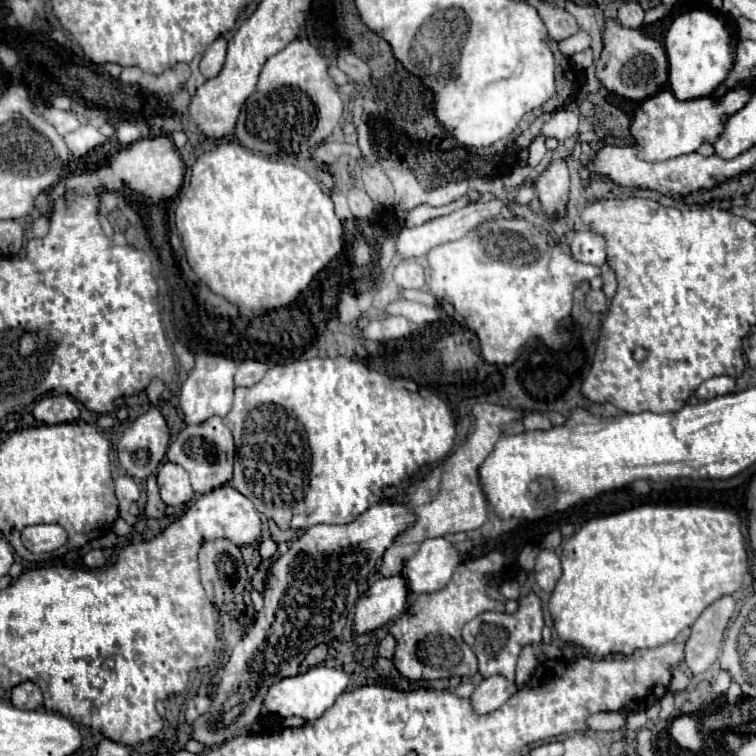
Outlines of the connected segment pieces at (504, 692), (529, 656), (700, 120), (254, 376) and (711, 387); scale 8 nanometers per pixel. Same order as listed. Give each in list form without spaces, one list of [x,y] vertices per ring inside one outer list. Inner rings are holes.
[[[492,676],[492,678],[482,680],[474,688],[470,696],[470,704],[476,714],[490,714],[498,710],[514,692],[516,688],[512,684],[506,684],[502,676]]]
[[[532,644],[524,646],[520,652],[520,658],[518,658],[518,668],[516,668],[516,686],[518,688],[522,688],[530,680],[536,664],[538,664],[538,658],[534,654],[534,646]]]
[[[740,84],[738,88],[726,92],[726,96],[720,102],[708,96],[680,102],[674,94],[666,94],[666,88],[660,90],[656,96],[650,96],[642,102],[630,124],[630,134],[636,138],[638,144],[638,156],[648,162],[660,162],[674,156],[696,152],[702,142],[716,142],[724,128],[726,116],[738,112],[738,108],[742,108],[750,98],[750,92],[752,88],[748,84]]]
[[[242,360],[240,366],[238,366],[238,372],[234,376],[234,384],[236,386],[252,386],[266,374],[268,368],[270,368],[270,362]]]
[[[716,376],[716,378],[710,378],[706,382],[702,382],[696,390],[696,396],[700,400],[712,400],[714,396],[724,396],[724,394],[730,394],[734,392],[734,386],[736,386],[736,380],[730,378],[730,376]]]

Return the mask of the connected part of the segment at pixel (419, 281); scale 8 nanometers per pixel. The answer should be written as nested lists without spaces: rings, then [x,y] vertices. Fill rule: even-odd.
[[[404,260],[402,268],[398,264],[394,280],[404,288],[422,288],[424,286],[424,268],[416,260]]]

